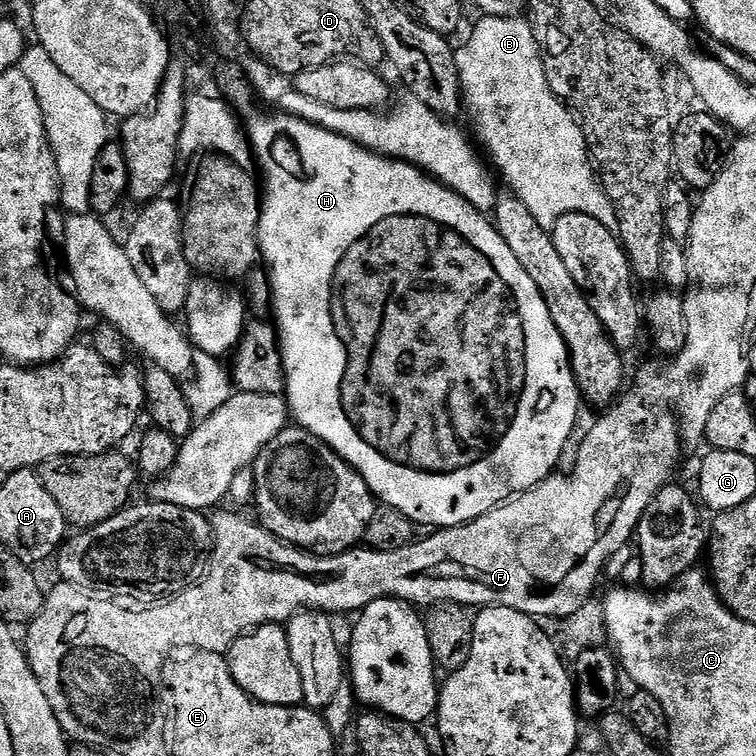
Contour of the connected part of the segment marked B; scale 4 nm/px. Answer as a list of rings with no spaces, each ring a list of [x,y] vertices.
[[[520,14],[515,16],[481,15],[479,19],[480,21],[473,26],[472,33],[468,36],[468,41],[461,48],[457,47],[455,49],[456,65],[458,66],[458,74],[460,75],[460,95],[462,97],[463,107],[466,109],[466,116],[468,112],[473,126],[476,127],[477,134],[480,135],[481,142],[488,147],[488,152],[492,155],[492,160],[496,163],[496,168],[500,171],[501,178],[508,183],[505,185],[526,204],[526,210],[530,210],[530,214],[534,214],[534,218],[538,218],[538,226],[551,229],[552,225],[556,223],[556,220],[562,218],[562,214],[577,212],[578,214],[586,214],[590,218],[602,222],[602,226],[615,229],[616,215],[610,206],[610,202],[606,198],[604,189],[600,186],[593,165],[590,163],[588,146],[584,142],[584,135],[582,134],[580,125],[576,117],[572,115],[568,105],[563,104],[550,90],[550,82],[546,82],[544,63],[540,57],[540,47],[534,38],[534,30],[529,26],[527,19]]]

